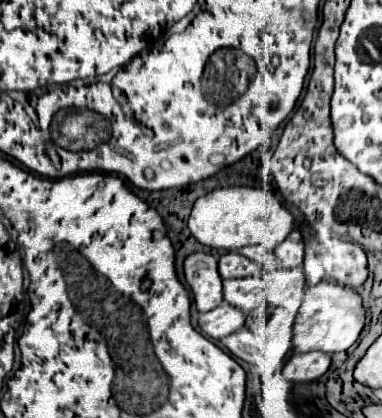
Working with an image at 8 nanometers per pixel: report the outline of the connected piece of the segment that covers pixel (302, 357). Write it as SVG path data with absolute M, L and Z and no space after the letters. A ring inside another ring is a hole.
M305 352L291 354L291 358L283 366L283 376L293 382L311 382L327 372L331 364L331 356L325 352Z

